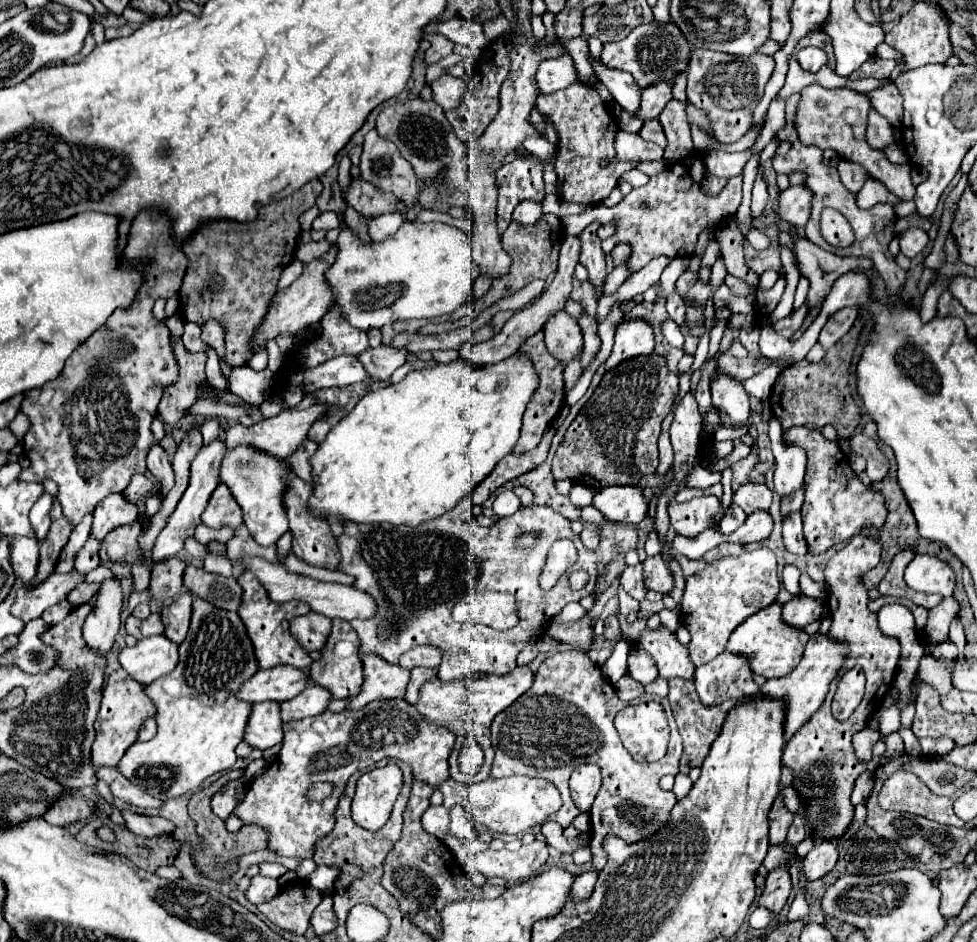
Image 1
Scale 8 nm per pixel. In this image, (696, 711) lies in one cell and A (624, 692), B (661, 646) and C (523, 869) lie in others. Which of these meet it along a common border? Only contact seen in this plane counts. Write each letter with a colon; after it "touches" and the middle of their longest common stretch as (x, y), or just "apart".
A: apart
B: touches (680, 679)
C: apart

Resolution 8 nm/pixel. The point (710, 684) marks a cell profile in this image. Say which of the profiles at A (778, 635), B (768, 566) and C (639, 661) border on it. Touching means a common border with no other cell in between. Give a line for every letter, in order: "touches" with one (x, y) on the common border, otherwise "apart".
A: touches (744, 655)
B: touches (711, 659)
C: apart

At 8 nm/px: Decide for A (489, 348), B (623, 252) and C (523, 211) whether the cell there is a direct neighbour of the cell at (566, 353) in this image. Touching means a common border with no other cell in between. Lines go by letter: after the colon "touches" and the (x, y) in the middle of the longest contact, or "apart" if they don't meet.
A: touches (551, 317)
B: apart
C: apart

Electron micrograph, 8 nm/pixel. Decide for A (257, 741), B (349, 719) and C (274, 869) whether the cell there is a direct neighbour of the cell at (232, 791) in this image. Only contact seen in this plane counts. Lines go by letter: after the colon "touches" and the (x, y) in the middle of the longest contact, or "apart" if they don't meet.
A: apart
B: touches (241, 799)
C: apart

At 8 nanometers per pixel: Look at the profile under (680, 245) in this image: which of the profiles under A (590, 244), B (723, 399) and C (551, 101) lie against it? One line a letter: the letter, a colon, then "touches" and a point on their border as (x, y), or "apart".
A: touches (601, 248)
B: apart
C: touches (594, 205)

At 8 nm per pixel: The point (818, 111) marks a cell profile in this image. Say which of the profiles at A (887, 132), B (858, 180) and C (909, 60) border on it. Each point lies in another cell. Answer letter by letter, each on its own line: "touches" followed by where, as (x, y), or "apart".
A: touches (866, 136)
B: touches (857, 164)
C: apart

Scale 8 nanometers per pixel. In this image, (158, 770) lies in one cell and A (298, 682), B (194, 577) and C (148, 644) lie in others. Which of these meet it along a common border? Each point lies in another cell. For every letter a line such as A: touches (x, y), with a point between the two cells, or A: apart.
A: touches (242, 686)
B: touches (214, 604)
C: touches (168, 672)

